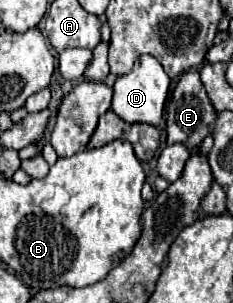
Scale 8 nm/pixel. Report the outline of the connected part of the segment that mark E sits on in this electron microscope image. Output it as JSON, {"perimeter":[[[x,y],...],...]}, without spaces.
{"perimeter":[[[186,71],[180,81],[174,87],[172,99],[168,101],[168,109],[166,109],[166,129],[168,129],[168,145],[172,143],[184,143],[190,151],[196,149],[206,135],[210,135],[210,131],[214,129],[214,119],[216,119],[216,111],[202,87],[200,75],[198,71]]]}

